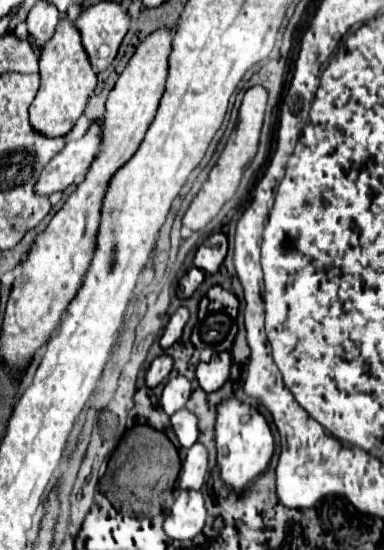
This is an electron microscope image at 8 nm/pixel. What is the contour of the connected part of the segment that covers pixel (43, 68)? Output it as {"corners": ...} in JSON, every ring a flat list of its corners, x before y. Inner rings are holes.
{"corners":[[64,17,58,23,54,39,46,43,40,55,40,89,30,105,30,125,34,133,46,137,66,137,78,117,84,113,86,101,96,87,96,73,88,61,88,55,80,43,80,35,74,23]]}

